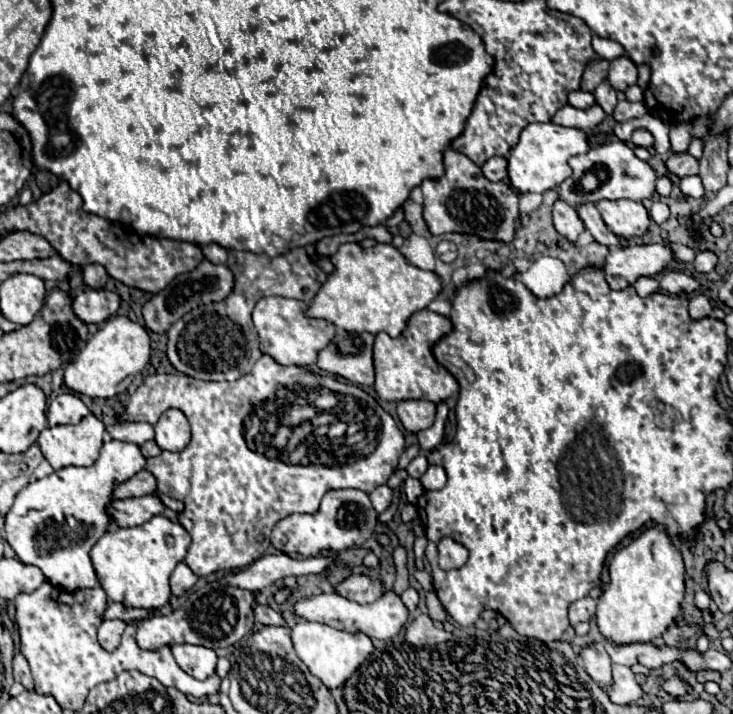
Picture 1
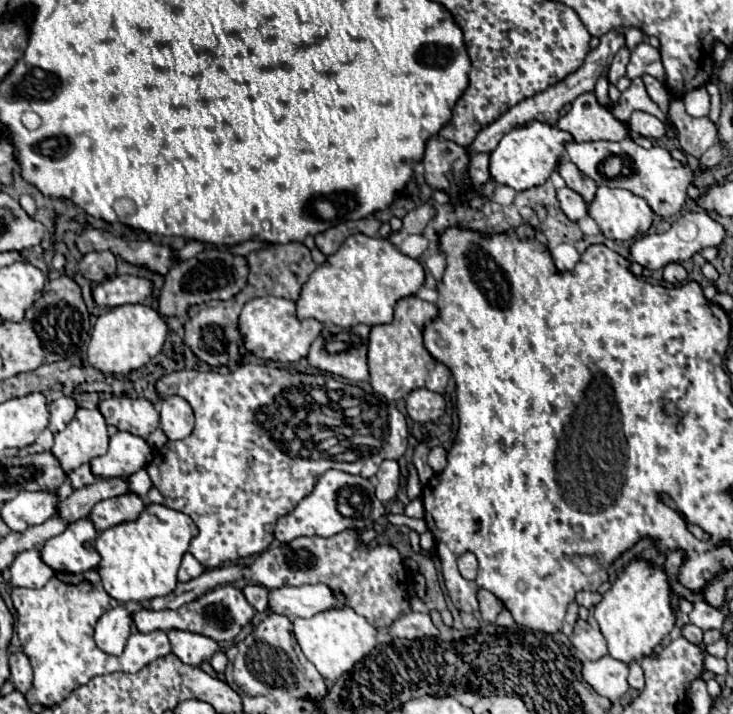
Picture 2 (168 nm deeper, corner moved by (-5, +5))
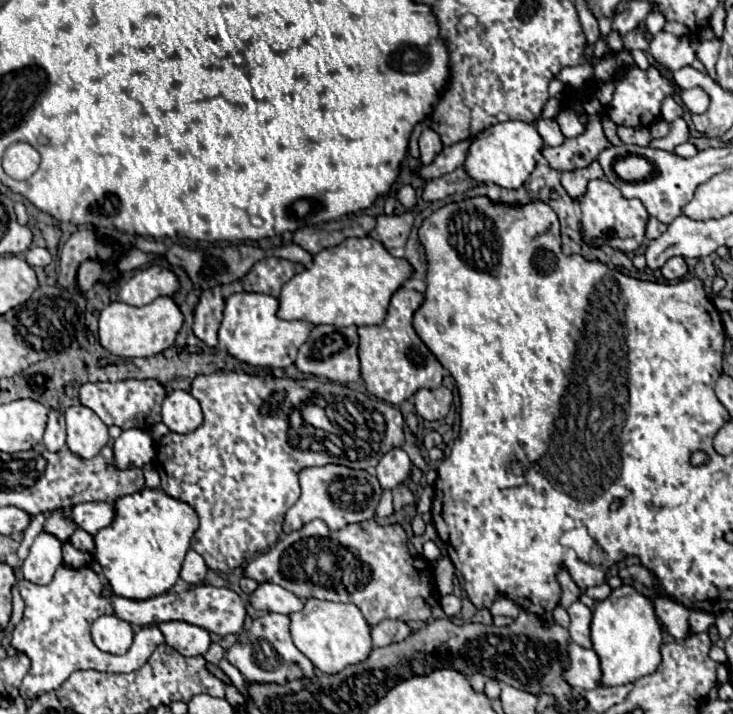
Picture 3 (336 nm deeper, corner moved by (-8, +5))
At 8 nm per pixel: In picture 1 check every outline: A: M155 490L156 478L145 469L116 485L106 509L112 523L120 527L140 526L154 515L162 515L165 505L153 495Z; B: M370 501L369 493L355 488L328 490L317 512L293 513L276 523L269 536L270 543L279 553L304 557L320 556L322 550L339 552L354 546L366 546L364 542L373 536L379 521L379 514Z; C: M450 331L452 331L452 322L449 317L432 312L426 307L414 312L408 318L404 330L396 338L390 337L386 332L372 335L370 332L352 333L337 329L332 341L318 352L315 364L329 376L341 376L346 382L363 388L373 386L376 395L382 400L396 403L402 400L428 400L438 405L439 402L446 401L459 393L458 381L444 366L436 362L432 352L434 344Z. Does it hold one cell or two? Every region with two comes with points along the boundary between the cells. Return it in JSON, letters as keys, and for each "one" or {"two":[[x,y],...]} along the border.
{"A":{"two":[[152,494],[147,493],[145,495],[112,500]]},"B":"one","C":{"two":[[375,335],[372,344],[373,385]]}}

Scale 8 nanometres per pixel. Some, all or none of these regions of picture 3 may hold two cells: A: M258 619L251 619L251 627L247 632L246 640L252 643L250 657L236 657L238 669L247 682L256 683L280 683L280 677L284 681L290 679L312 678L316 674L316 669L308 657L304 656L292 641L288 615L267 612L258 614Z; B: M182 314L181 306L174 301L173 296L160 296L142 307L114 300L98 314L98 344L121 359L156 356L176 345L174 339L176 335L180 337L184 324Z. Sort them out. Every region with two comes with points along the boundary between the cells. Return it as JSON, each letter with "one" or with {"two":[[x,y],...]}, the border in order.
{"A":"one","B":"one"}

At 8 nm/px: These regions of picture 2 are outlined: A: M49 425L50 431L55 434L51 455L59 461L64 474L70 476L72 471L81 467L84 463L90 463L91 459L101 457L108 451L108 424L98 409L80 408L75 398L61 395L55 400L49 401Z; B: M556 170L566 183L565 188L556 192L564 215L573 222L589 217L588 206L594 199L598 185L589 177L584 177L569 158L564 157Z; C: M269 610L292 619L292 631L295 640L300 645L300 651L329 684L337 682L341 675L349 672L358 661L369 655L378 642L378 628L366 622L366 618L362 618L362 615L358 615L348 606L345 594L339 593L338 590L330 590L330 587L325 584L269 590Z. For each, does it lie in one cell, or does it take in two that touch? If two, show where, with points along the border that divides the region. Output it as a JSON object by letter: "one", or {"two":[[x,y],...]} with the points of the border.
{"A":{"two":[[80,408],[72,419],[55,434]]},"B":{"two":[[566,186],[574,190],[587,206]]},"C":{"two":[[347,606],[330,608],[311,616],[298,616],[292,619]]}}

